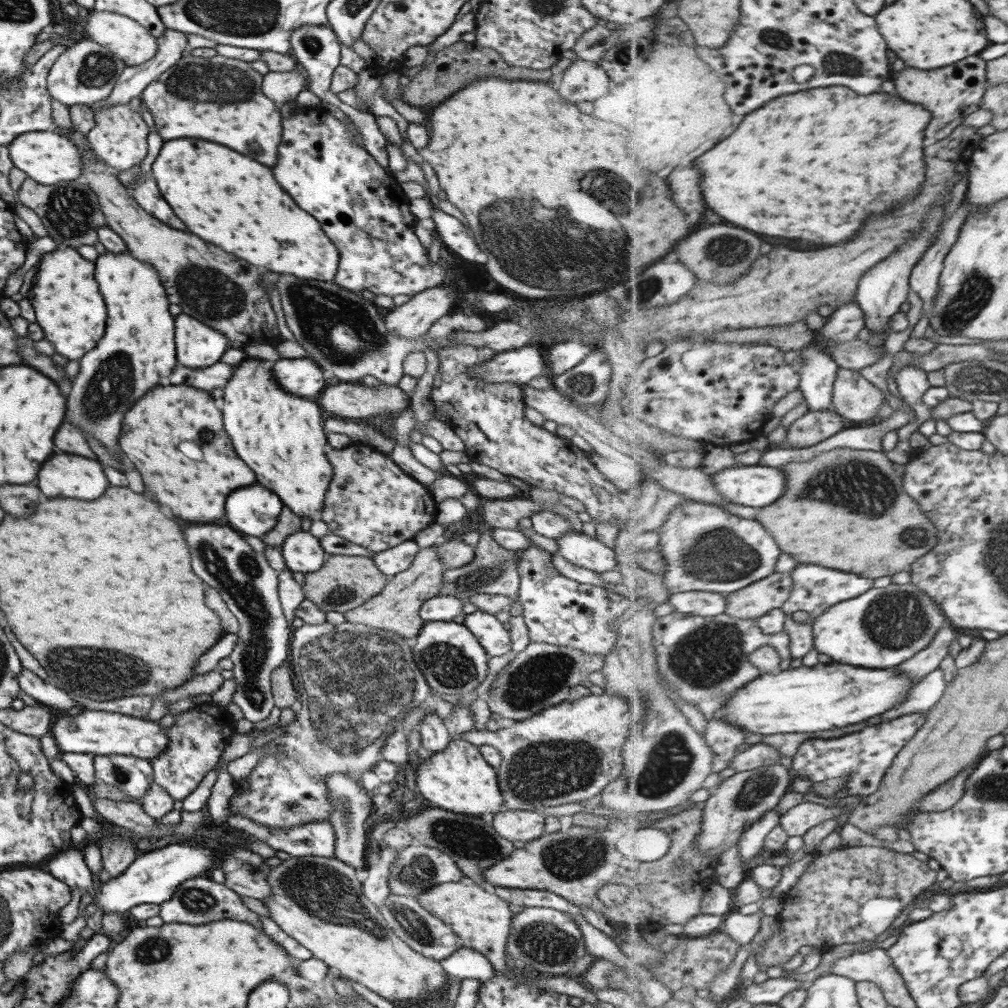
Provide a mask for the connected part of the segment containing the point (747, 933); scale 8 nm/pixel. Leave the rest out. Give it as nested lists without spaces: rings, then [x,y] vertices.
[[[762,905],[753,914],[743,915],[741,913],[731,913],[725,916],[723,925],[719,927],[719,932],[729,933],[741,946],[750,944],[753,936],[761,930],[761,920],[763,920],[764,910]]]

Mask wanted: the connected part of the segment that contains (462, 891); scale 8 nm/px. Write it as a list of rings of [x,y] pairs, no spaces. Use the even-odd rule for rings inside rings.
[[[463,881],[444,882],[421,891],[416,901],[423,910],[441,922],[450,925],[451,930],[458,936],[461,947],[480,952],[490,962],[493,970],[509,974],[505,965],[505,946],[511,924],[512,913],[509,912],[508,903],[481,890],[479,886],[465,886]]]

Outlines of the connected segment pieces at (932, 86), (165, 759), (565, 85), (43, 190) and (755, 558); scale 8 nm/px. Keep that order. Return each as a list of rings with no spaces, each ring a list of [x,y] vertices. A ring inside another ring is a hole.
[[[971,56],[971,58],[965,58],[945,70],[907,68],[903,72],[895,72],[893,80],[897,86],[897,94],[901,98],[915,102],[915,104],[923,104],[927,110],[933,110],[933,122],[929,124],[927,138],[943,140],[958,126],[961,126],[970,114],[980,108],[988,86],[987,67],[988,64],[983,58]]]
[[[205,702],[179,713],[173,724],[167,728],[167,746],[160,755],[148,760],[153,772],[153,782],[165,789],[173,800],[183,800],[214,769],[223,748],[236,729],[235,720],[228,716],[225,708],[212,702]]]
[[[576,60],[561,74],[557,92],[569,102],[585,102],[603,96],[607,84],[609,78],[598,63]]]
[[[26,177],[15,194],[19,204],[31,208],[39,217],[47,231],[46,236],[58,246],[76,248],[83,244],[94,245],[98,240],[96,230],[106,225],[95,193],[80,178],[44,186]]]
[[[688,501],[684,502],[679,506],[681,508],[681,527],[680,529],[675,529],[673,532],[667,530],[667,524],[659,528],[661,537],[658,549],[660,550],[663,558],[665,558],[666,572],[663,572],[664,579],[666,580],[667,588],[670,594],[677,594],[677,592],[687,592],[687,591],[711,591],[714,593],[736,593],[738,590],[744,589],[746,586],[752,585],[754,582],[763,580],[768,576],[771,576],[776,572],[777,563],[780,560],[780,556],[783,551],[777,544],[776,538],[765,528],[764,523],[759,522],[756,518],[742,518],[741,516],[736,516],[735,514],[729,514],[729,512],[717,507],[717,505],[710,505],[709,503],[703,503],[701,501]]]

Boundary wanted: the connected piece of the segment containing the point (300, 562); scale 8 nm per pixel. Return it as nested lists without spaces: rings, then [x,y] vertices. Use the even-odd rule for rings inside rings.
[[[301,529],[286,536],[280,549],[286,568],[302,574],[317,570],[327,556],[318,540]]]

